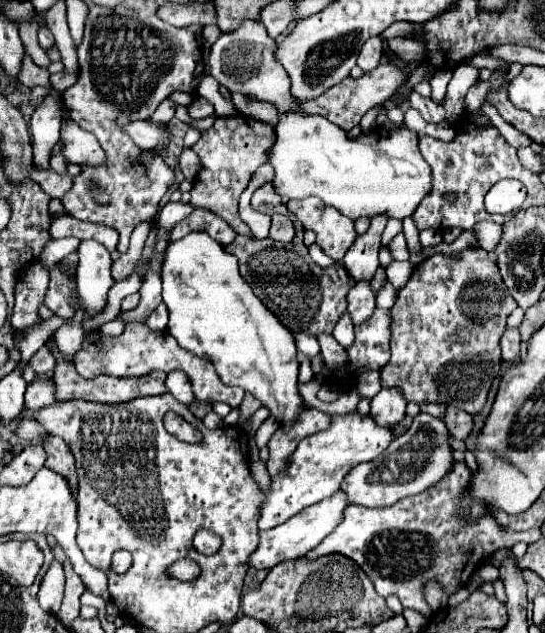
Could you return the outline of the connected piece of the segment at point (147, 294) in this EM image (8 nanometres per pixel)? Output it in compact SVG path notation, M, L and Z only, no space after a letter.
M155 246L153 256L149 260L147 272L143 276L143 286L141 286L141 304L133 308L133 312L119 312L117 320L123 324L129 322L143 322L155 306L161 304L161 262L163 262L163 252L165 246Z

